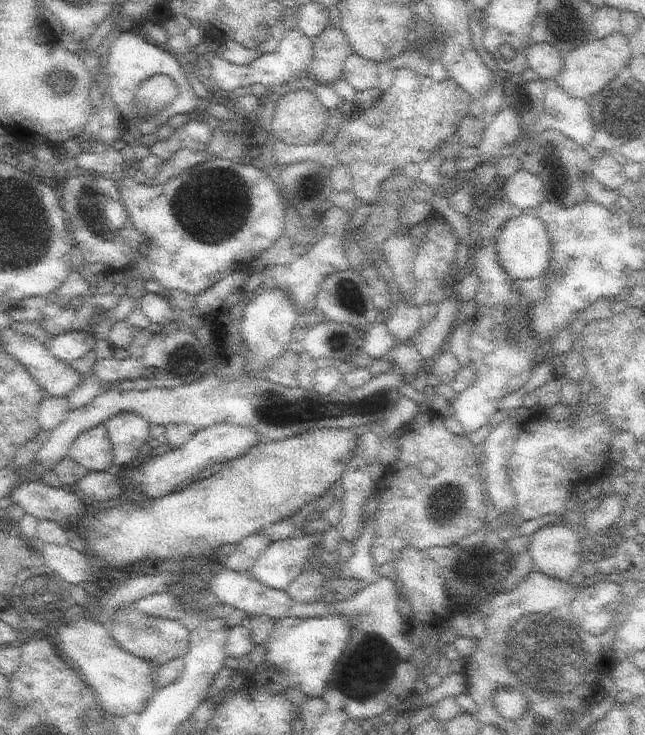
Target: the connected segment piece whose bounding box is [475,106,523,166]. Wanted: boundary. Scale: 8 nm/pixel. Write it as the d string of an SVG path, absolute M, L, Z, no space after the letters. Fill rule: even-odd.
M503 106L489 118L481 142L475 146L481 158L479 166L483 166L483 162L497 162L501 148L513 144L521 136L521 128L521 112L515 106Z

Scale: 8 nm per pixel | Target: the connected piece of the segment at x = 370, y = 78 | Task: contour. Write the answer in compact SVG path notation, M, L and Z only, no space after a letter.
M351 54L345 58L343 66L343 80L355 90L355 92L365 92L371 88L379 86L377 78L377 66L373 60L361 58L357 54Z

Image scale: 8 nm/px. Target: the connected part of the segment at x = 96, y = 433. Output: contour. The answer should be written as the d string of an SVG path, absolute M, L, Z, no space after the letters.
M99 424L79 434L69 448L69 458L87 472L109 472L113 466L113 448L105 428Z

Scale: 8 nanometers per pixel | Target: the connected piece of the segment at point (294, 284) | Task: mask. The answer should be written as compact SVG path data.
M325 206L325 212L319 218L319 224L321 224L319 234L317 234L315 242L311 242L311 246L305 248L305 252L299 256L299 260L295 260L289 266L267 266L263 276L261 276L259 286L251 292L247 292L247 290L241 292L237 304L233 304L229 308L229 314L227 314L227 318L231 320L231 322L227 322L227 328L225 328L227 350L229 352L239 354L239 348L243 344L241 342L241 320L243 320L247 304L251 304L251 300L255 300L255 296L263 294L269 288L287 288L291 292L291 298L293 298L299 314L305 314L307 310L315 310L315 296L317 296L319 286L323 284L323 280L333 272L349 270L349 264L347 264L347 258L345 258L345 252L343 252L343 238L345 238L345 232L353 226L351 218L353 218L353 212L345 212L345 210L335 208L335 206Z

